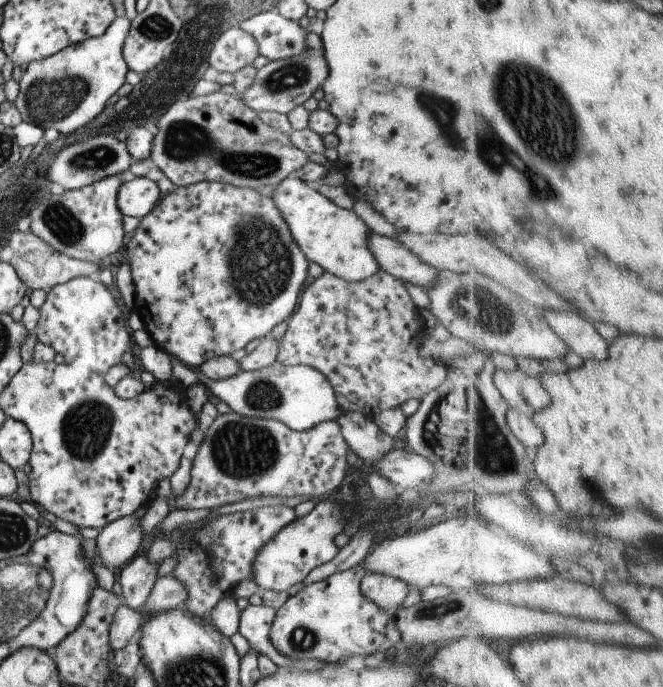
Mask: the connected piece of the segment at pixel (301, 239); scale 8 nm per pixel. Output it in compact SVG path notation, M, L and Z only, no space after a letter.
M294 175L275 185L270 198L289 226L294 242L309 262L316 262L325 272L350 282L378 274L380 268L367 245L367 236L371 230L353 210L339 207L311 184Z

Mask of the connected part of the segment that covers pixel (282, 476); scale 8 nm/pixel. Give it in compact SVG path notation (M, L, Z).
M231 411L218 415L205 425L202 445L192 461L190 483L182 498L175 497L175 501L178 509L194 509L220 508L226 504L260 496L322 496L340 485L352 459L350 448L337 420L324 421L308 430L298 432L280 421L247 417Z

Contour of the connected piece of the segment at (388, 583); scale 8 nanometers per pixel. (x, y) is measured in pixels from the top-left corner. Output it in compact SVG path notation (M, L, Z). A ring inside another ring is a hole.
M366 573L361 580L362 596L392 616L410 590L411 586L403 580L378 573Z

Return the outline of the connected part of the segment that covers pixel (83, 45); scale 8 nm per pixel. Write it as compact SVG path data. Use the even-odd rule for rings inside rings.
M126 15L117 16L102 36L86 39L67 46L52 56L30 62L22 72L22 79L19 81L20 90L14 102L22 120L28 124L35 123L44 130L56 128L62 134L70 134L94 120L104 110L110 96L116 94L118 88L125 82L129 68L123 57L123 42L130 26L131 21Z

